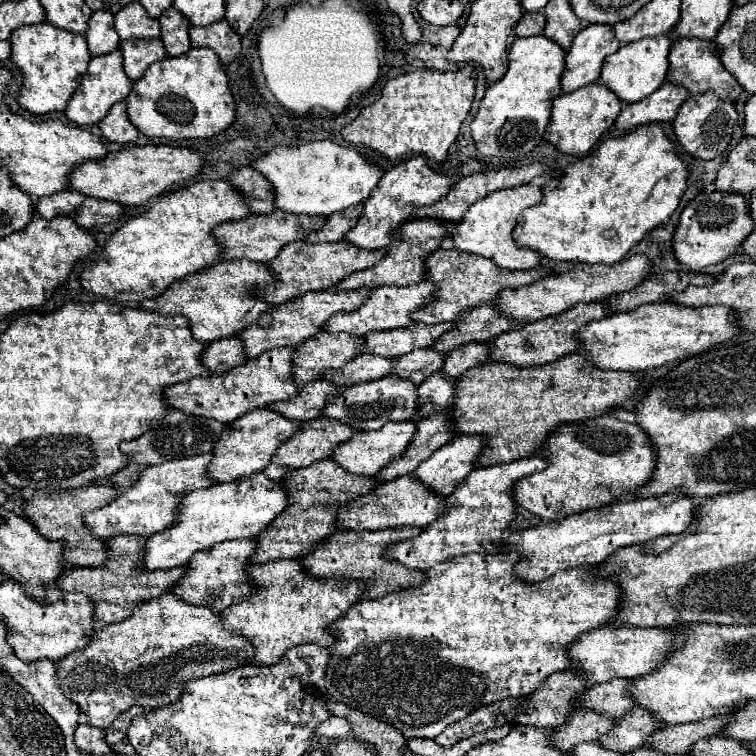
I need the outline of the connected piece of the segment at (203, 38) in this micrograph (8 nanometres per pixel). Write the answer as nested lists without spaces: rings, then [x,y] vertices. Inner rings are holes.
[[[226,20],[208,26],[192,26],[190,42],[192,46],[212,48],[224,66],[230,64],[240,52],[240,36],[230,28],[230,24],[226,24]]]

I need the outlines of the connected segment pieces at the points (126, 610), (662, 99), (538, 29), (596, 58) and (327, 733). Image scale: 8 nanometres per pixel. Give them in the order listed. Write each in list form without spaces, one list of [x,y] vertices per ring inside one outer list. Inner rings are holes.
[[[116,536],[106,540],[108,546],[108,562],[98,568],[70,568],[64,572],[62,580],[58,580],[58,586],[66,592],[82,592],[90,596],[96,602],[94,618],[104,622],[104,624],[114,624],[122,622],[130,616],[130,612],[138,606],[144,604],[150,598],[160,596],[162,592],[170,592],[174,584],[182,578],[182,568],[174,570],[146,570],[144,568],[144,546],[146,538],[142,536]]]
[[[664,82],[654,94],[638,102],[624,104],[614,126],[618,130],[634,130],[636,126],[650,124],[650,122],[672,122],[674,116],[678,114],[680,104],[686,98],[688,98],[686,88]]]
[[[526,12],[514,30],[516,30],[518,38],[526,38],[526,36],[542,34],[544,32],[544,24],[546,24],[546,16],[544,14],[540,14],[540,12],[528,14]]]
[[[590,24],[580,30],[566,52],[566,68],[562,74],[562,90],[574,92],[582,86],[594,84],[600,78],[604,58],[620,48],[608,24]]]
[[[328,718],[326,722],[322,722],[318,726],[318,736],[326,738],[326,740],[340,740],[340,738],[346,738],[352,734],[352,728],[350,728],[350,722],[346,718]]]

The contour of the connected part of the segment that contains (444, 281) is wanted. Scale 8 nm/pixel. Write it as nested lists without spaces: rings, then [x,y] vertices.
[[[456,248],[436,250],[426,260],[426,268],[428,268],[428,278],[440,288],[440,298],[436,298],[434,302],[430,302],[430,306],[412,314],[414,322],[424,322],[424,324],[456,322],[460,320],[462,312],[468,312],[470,308],[476,308],[482,304],[494,306],[504,288],[516,290],[552,274],[548,268],[542,268],[542,266],[532,270],[504,270],[504,268],[498,268],[492,260],[486,260],[482,256],[470,256],[468,252],[458,252]]]

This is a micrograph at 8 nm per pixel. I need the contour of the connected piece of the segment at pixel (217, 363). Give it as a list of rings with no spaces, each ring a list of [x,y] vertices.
[[[238,336],[208,344],[202,354],[202,362],[212,374],[226,374],[230,368],[236,368],[248,360],[250,358],[246,356],[246,348]]]

